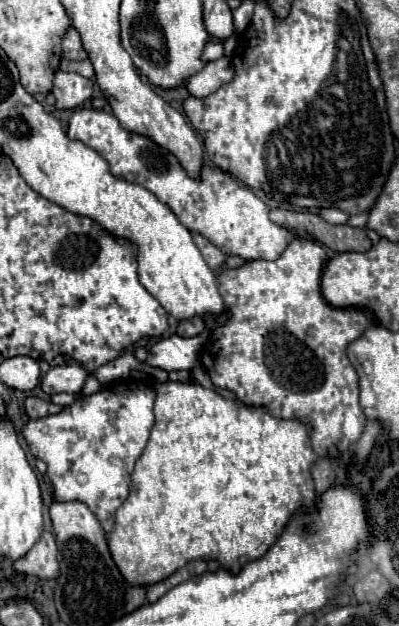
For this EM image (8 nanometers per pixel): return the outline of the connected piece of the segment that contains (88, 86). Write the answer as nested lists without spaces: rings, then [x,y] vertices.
[[[58,70],[52,88],[52,94],[56,96],[56,108],[64,110],[64,108],[80,106],[84,100],[92,96],[92,86],[94,84],[90,78],[84,78],[74,72]]]

